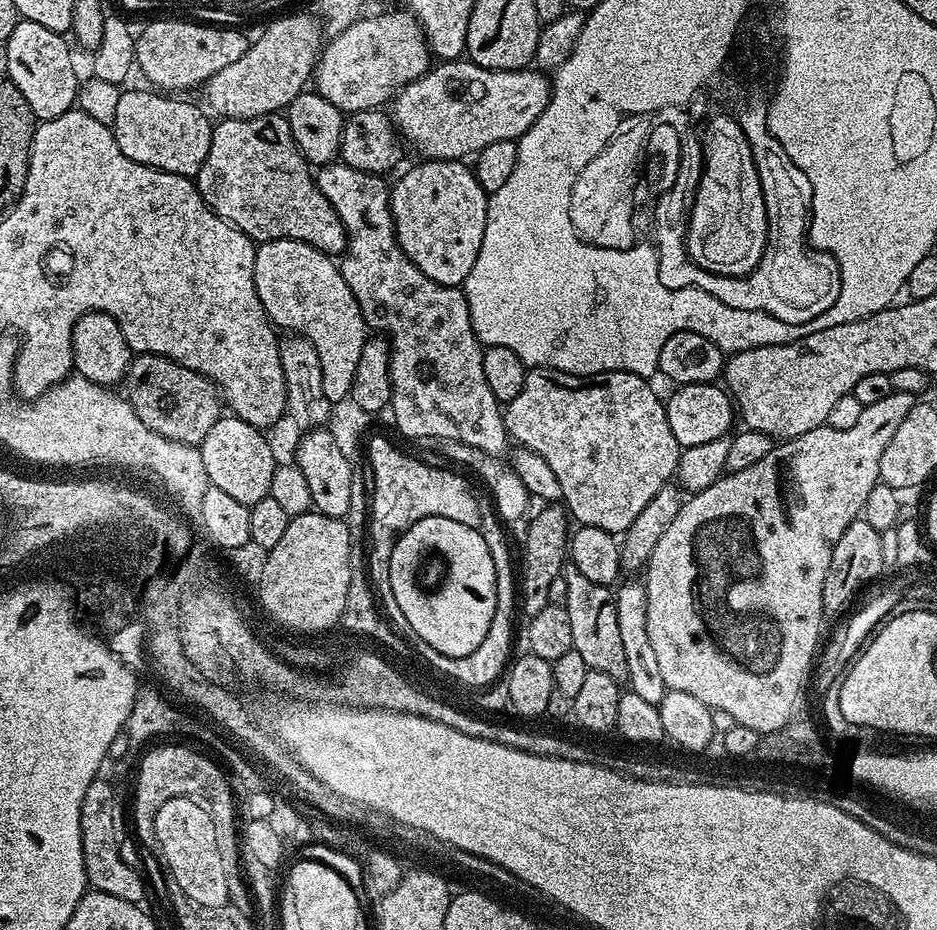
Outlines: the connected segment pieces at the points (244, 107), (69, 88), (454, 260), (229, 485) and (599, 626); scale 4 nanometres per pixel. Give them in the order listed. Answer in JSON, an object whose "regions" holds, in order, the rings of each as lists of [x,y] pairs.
{"regions":[[[[295,12],[269,19],[272,21],[265,26],[264,33],[257,40],[249,43],[246,54],[242,54],[238,62],[218,70],[218,74],[211,76],[203,85],[202,93],[209,104],[207,107],[213,113],[216,111],[217,117],[233,120],[280,114],[290,102],[294,102],[299,92],[305,91],[307,84],[304,83],[313,79],[320,59],[322,24],[316,16]]],[[[20,18],[17,19],[6,43],[7,79],[12,80],[14,86],[18,86],[18,90],[22,90],[22,95],[25,96],[32,113],[36,115],[37,121],[53,120],[73,111],[78,79],[76,80],[76,68],[72,65],[72,52],[68,49],[69,41],[61,33],[46,30],[46,26],[38,26],[38,22]]],[[[424,160],[416,162],[391,185],[390,206],[396,240],[406,258],[434,282],[446,286],[463,285],[474,270],[482,234],[486,234],[489,193],[482,190],[475,171],[464,160]]],[[[231,414],[221,415],[220,420],[210,426],[210,434],[206,434],[204,441],[198,445],[209,485],[249,506],[262,502],[262,498],[269,495],[270,482],[278,463],[278,457],[272,453],[264,436],[267,435],[261,429],[250,426],[250,422]]],[[[568,566],[563,571],[566,578],[566,602],[570,614],[572,651],[582,654],[582,662],[588,668],[602,674],[610,674],[618,682],[628,675],[626,653],[622,646],[622,634],[618,631],[618,610],[613,589],[606,584],[590,582],[577,568]]]]}

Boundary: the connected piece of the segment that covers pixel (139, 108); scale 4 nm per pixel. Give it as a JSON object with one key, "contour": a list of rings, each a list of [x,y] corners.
{"contour":[[[124,90],[118,98],[118,111],[110,127],[122,154],[142,166],[194,178],[198,170],[202,170],[202,162],[206,162],[206,150],[210,150],[214,124],[208,121],[209,113],[188,100],[180,100],[184,98],[156,90],[147,91]]]}

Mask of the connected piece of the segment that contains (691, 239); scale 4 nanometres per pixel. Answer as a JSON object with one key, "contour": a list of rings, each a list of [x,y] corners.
{"contour":[[[714,119],[712,127],[707,129],[707,171],[701,190],[691,203],[689,217],[686,221],[685,248],[688,256],[699,268],[717,276],[747,277],[756,268],[758,257],[765,239],[765,209],[761,199],[756,173],[753,171],[751,156],[747,144],[740,135],[740,129],[727,119]]]}

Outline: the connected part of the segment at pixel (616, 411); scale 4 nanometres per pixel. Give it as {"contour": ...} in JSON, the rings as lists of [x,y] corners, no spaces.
{"contour":[[[532,368],[522,394],[507,401],[503,409],[504,425],[519,447],[546,458],[558,486],[562,486],[563,507],[577,525],[622,534],[642,514],[650,498],[676,474],[682,449],[670,431],[664,405],[665,401],[654,398],[647,379],[638,374],[600,372],[596,376],[575,376],[557,368]]]}

